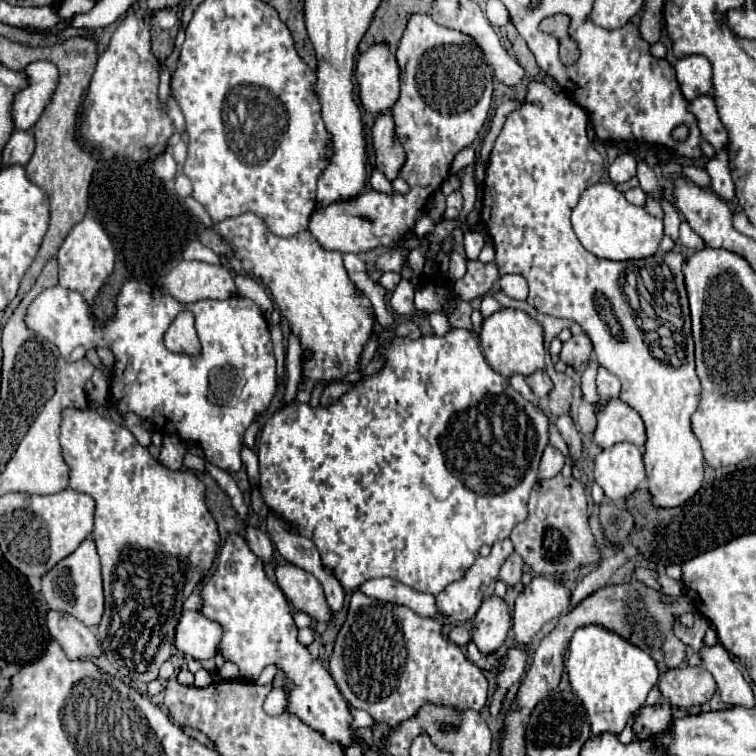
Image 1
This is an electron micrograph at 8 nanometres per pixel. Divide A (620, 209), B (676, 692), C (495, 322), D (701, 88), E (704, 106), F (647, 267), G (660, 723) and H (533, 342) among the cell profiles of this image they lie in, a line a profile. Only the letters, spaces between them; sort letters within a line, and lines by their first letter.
A
B
C H
D
E
F
G

